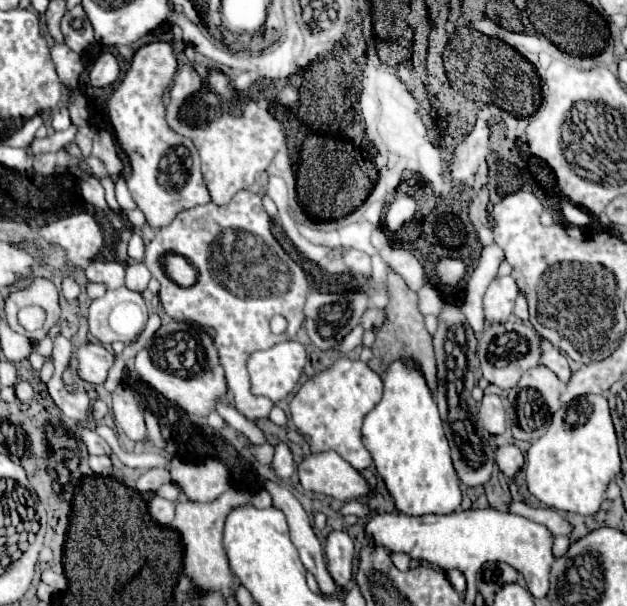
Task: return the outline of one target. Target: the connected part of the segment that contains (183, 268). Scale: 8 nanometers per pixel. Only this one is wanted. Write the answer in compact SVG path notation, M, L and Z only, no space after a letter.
M168 253L162 258L162 264L165 272L167 272L167 276L175 284L179 284L183 288L189 288L191 284L195 284L197 272L195 272L195 268L183 256Z

